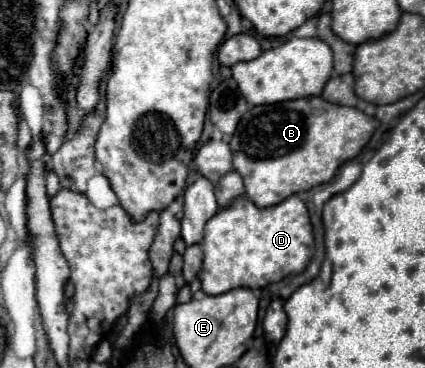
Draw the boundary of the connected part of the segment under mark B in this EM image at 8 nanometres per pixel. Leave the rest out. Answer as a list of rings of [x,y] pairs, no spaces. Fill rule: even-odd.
[[[308,96],[270,106],[256,106],[244,114],[244,118],[236,128],[236,134],[230,138],[234,170],[244,180],[246,198],[252,200],[258,208],[268,208],[280,204],[284,198],[292,194],[330,182],[344,162],[352,160],[362,152],[362,148],[374,134],[376,126],[378,126],[376,118],[366,116],[356,108],[330,104],[320,96]]]

